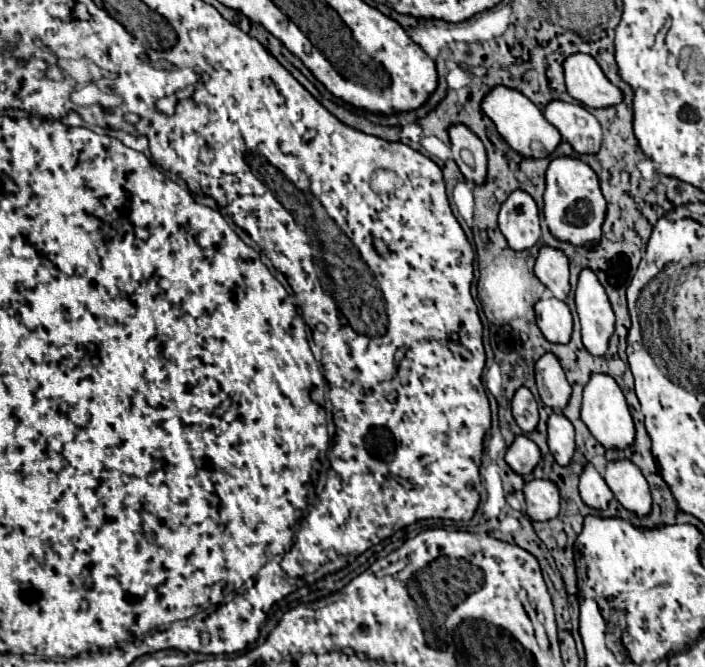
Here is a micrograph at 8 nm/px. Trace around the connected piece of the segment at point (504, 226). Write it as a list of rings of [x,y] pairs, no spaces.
[[[513,190],[503,202],[499,210],[499,228],[513,250],[527,250],[539,240],[539,210],[525,190]]]

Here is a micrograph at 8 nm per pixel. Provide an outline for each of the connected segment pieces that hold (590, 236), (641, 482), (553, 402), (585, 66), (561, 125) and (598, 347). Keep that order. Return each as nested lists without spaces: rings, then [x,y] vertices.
[[[573,156],[553,158],[545,174],[543,200],[545,222],[553,236],[557,236],[559,240],[567,240],[575,246],[597,244],[597,240],[601,238],[601,224],[605,218],[605,198],[599,190],[599,178],[589,164]]]
[[[611,460],[607,462],[603,474],[607,486],[615,498],[637,516],[651,512],[651,492],[641,470],[629,460]]]
[[[545,352],[537,360],[535,380],[543,404],[551,406],[553,410],[563,410],[571,396],[571,384],[567,382],[565,372],[553,352]]]
[[[577,52],[563,60],[567,92],[589,108],[605,108],[621,102],[621,92],[601,72],[597,60],[589,54]]]
[[[551,100],[543,108],[543,116],[561,132],[575,152],[595,154],[601,148],[601,126],[597,118],[583,106]]]
[[[583,268],[575,290],[577,314],[581,318],[583,344],[593,356],[603,356],[613,334],[613,310],[603,284],[591,268]]]

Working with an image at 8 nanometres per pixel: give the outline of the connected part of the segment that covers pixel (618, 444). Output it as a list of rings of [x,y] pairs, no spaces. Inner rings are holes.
[[[591,374],[589,382],[583,388],[581,420],[597,438],[597,442],[601,442],[605,448],[627,448],[633,442],[635,428],[633,428],[633,418],[629,414],[629,406],[625,402],[619,384],[609,374]]]

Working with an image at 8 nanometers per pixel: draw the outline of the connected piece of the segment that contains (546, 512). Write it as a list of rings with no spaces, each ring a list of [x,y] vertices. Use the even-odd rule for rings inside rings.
[[[531,480],[523,488],[527,516],[531,520],[551,520],[559,512],[559,488],[551,480]]]

